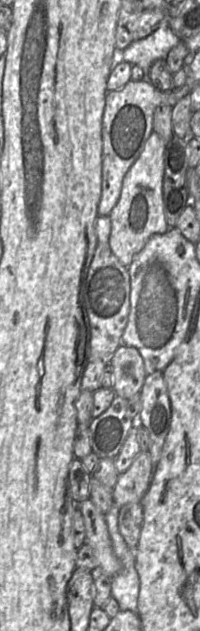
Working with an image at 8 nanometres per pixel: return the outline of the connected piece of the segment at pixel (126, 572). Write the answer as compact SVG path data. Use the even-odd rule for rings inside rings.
M113 504L110 510L104 514L112 547L121 565L120 571L111 579L111 593L120 610L138 613L140 580L135 555L119 532L119 509L120 507Z

